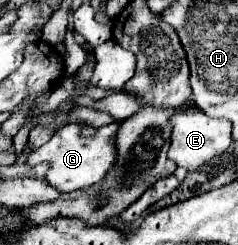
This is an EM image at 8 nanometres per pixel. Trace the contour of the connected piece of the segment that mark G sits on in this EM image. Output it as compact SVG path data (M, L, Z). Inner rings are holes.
M111 123L111 125L95 129L95 133L91 137L85 137L83 127L65 125L51 137L49 143L45 143L37 151L33 151L27 159L27 163L37 165L41 161L49 161L51 167L49 167L45 179L59 191L87 189L91 185L101 183L107 177L107 173L113 169L113 165L117 161L117 131L119 131L119 123Z

